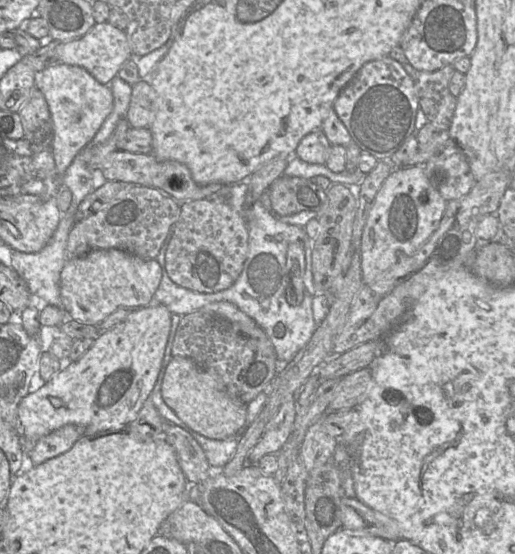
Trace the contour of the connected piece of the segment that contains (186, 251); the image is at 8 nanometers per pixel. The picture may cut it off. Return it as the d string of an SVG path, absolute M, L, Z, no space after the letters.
M209 197L181 203L181 213L172 227L165 254L166 273L176 284L199 292L217 292L233 285L247 257L249 232L243 212L234 210L224 200Z

